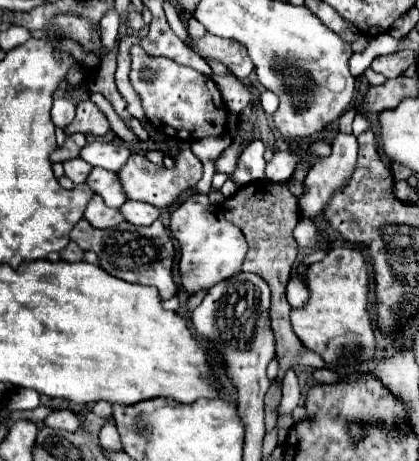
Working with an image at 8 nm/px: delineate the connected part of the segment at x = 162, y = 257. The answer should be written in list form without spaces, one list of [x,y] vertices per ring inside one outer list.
[[[80,219],[70,233],[70,239],[84,251],[94,251],[106,273],[128,283],[152,285],[158,289],[160,299],[170,299],[176,293],[176,285],[172,281],[174,245],[162,221],[154,221],[148,227],[136,227],[124,221],[114,229],[96,229],[86,219]]]

